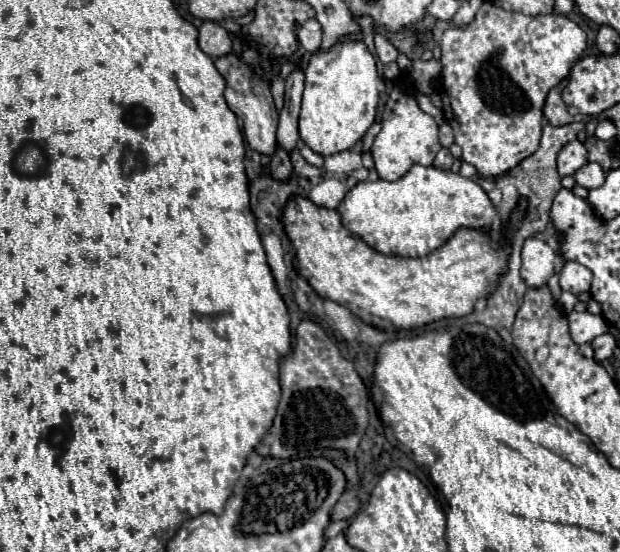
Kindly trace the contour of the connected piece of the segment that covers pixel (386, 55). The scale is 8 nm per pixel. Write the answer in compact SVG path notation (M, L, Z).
M375 31L373 37L375 37L375 47L377 47L379 61L381 61L381 63L391 63L391 61L395 61L397 55L399 55L399 51L389 43L389 39L387 39L383 33L379 33L379 31Z

